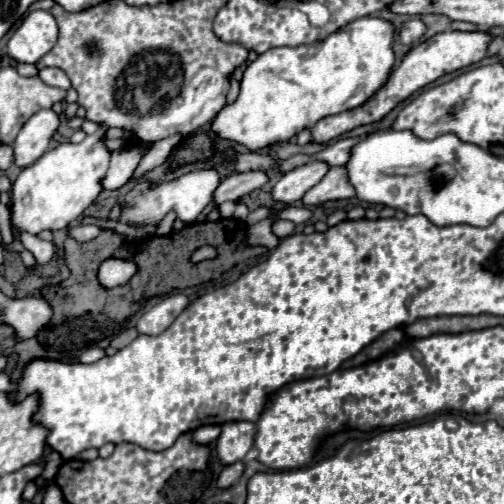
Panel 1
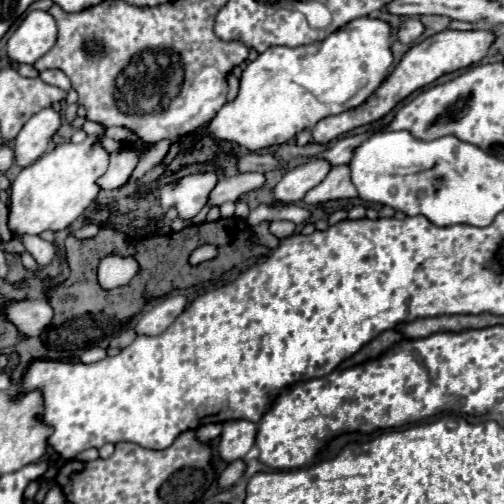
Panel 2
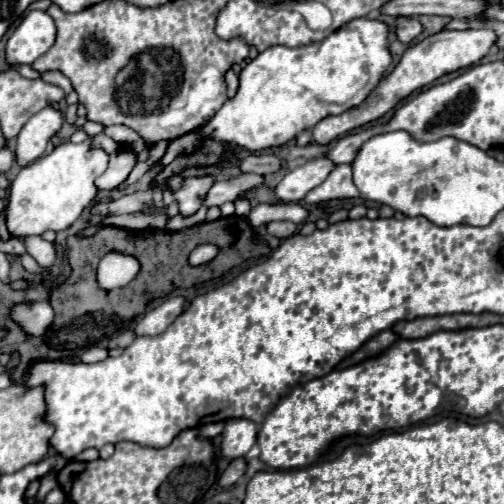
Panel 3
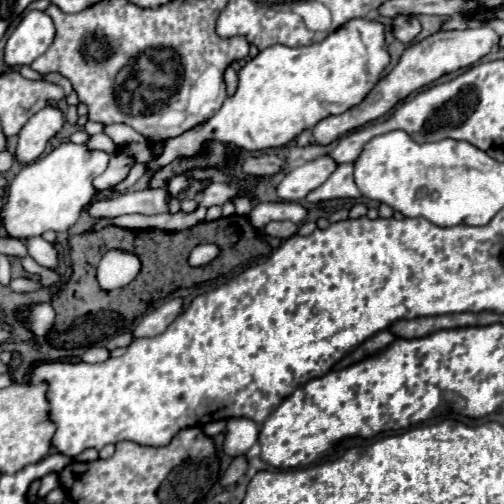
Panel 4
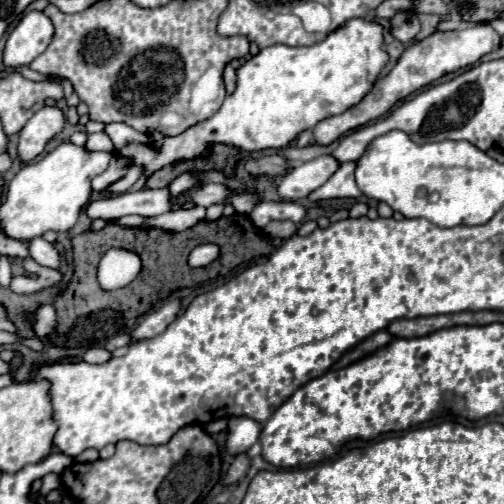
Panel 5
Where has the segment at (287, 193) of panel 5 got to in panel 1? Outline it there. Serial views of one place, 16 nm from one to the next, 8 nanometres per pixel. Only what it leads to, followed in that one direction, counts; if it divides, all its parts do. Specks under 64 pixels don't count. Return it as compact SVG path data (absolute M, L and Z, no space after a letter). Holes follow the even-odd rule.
M320 160L302 164L300 168L294 168L292 172L286 172L280 182L272 188L272 196L280 204L296 204L304 198L304 194L316 186L324 172L328 172L328 164L320 164Z

